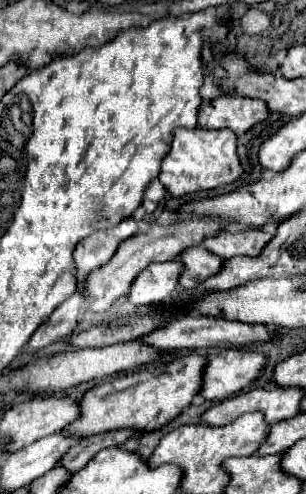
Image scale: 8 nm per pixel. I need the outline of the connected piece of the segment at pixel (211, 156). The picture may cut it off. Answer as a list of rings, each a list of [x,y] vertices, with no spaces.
[[[178,128],[172,134],[170,152],[162,158],[158,180],[166,186],[172,198],[182,198],[200,190],[220,188],[238,180],[242,166],[236,154],[236,134],[232,130],[202,130]]]

